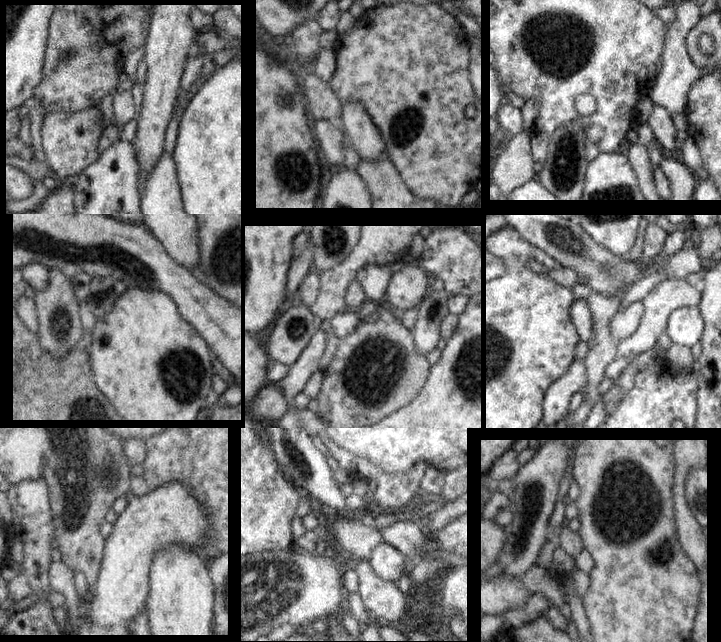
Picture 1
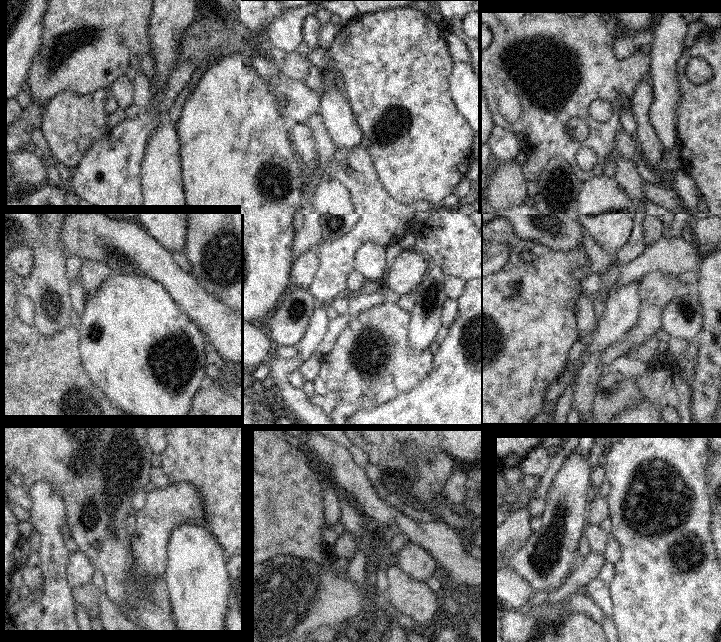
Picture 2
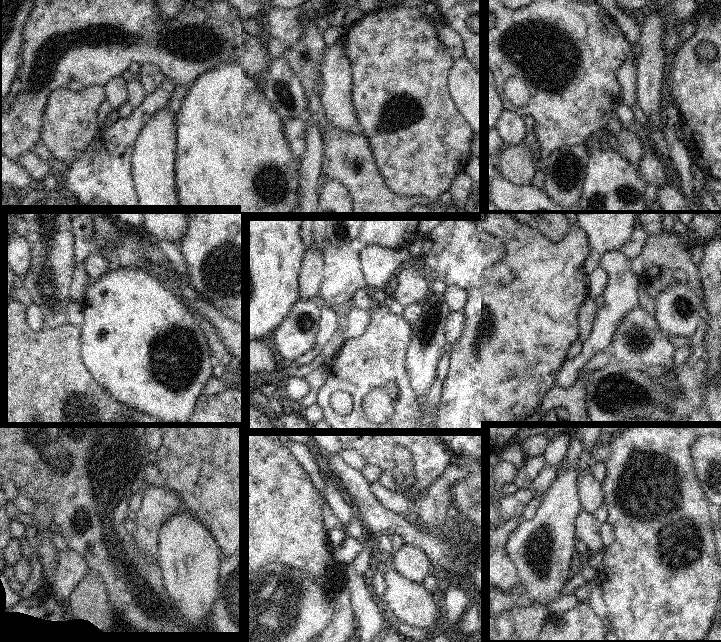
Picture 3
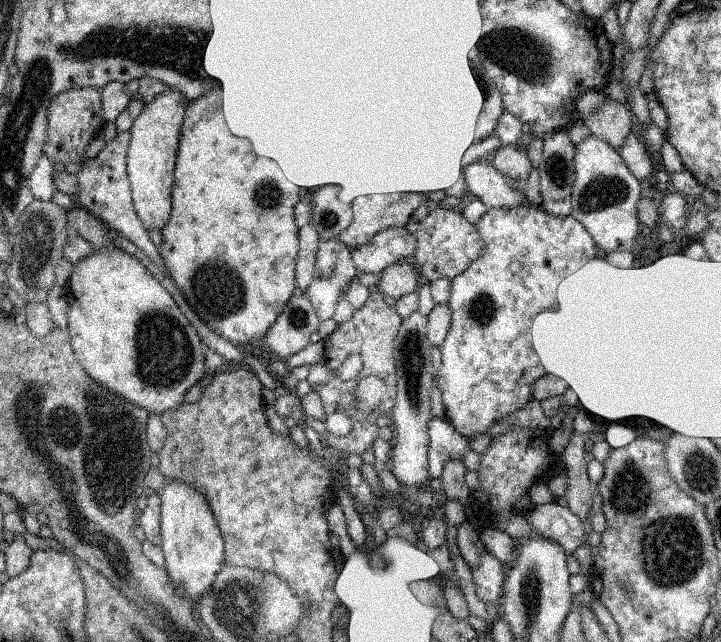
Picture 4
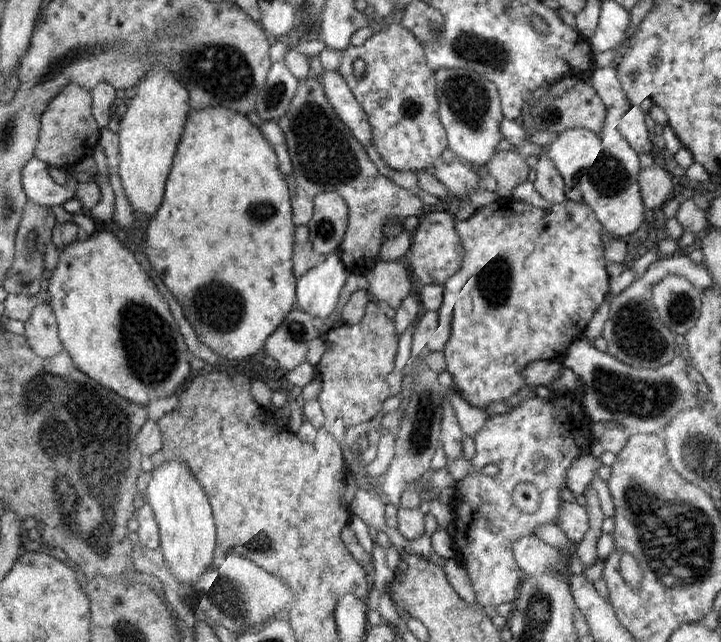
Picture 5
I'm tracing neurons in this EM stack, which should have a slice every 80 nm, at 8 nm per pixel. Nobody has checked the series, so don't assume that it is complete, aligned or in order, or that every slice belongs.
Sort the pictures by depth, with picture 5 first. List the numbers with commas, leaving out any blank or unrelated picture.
5, 4, 3, 2, 1

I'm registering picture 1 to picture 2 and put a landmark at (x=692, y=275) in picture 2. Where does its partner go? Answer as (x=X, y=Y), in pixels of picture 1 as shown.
(x=695, y=280)

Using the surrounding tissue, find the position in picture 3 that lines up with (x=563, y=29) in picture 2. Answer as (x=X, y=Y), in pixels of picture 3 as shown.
(x=570, y=13)

